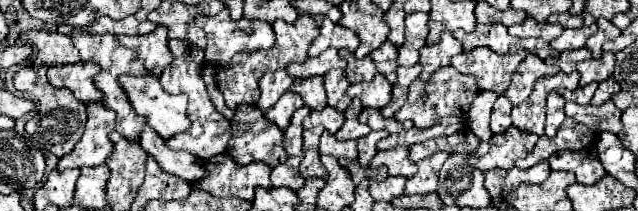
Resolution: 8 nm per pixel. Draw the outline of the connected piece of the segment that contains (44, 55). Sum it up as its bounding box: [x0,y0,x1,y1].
[21,30,81,68]

